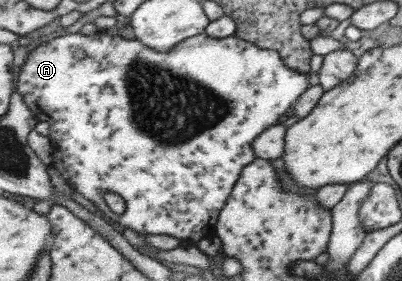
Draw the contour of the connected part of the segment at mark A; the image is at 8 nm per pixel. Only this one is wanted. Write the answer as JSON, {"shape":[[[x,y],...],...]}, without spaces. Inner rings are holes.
{"shape":[[[81,31],[75,32],[72,34],[66,34],[64,36],[58,36],[57,38],[53,38],[52,40],[45,42],[37,49],[33,50],[28,58],[24,61],[22,65],[22,70],[19,73],[19,81],[17,81],[16,91],[18,91],[25,99],[25,104],[29,107],[29,110],[33,112],[35,118],[38,121],[45,120],[47,123],[50,123],[51,133],[48,135],[52,142],[54,143],[54,148],[56,151],[54,152],[54,160],[51,163],[51,167],[58,169],[59,173],[65,177],[70,184],[74,187],[76,191],[78,191],[82,196],[86,199],[90,200],[103,214],[109,216],[112,220],[118,222],[123,225],[125,228],[129,228],[134,230],[135,232],[140,232],[141,234],[153,234],[153,235],[172,235],[173,237],[177,237],[177,239],[181,239],[183,244],[197,246],[200,241],[204,237],[213,237],[216,236],[216,226],[218,223],[218,219],[220,214],[222,213],[222,209],[227,205],[227,200],[230,198],[232,191],[235,188],[235,185],[239,182],[239,179],[242,178],[243,170],[253,163],[256,160],[256,153],[254,150],[255,140],[261,135],[264,130],[269,129],[271,126],[277,124],[277,120],[281,119],[291,107],[294,107],[295,103],[298,102],[298,99],[309,89],[309,76],[312,73],[303,73],[297,72],[295,69],[291,68],[290,65],[283,60],[283,57],[274,50],[269,48],[261,48],[258,47],[257,44],[249,43],[246,40],[240,39],[239,36],[233,35],[229,36],[225,39],[213,39],[211,36],[208,36],[206,33],[201,35],[195,35],[195,38],[187,39],[187,41],[183,41],[183,43],[179,43],[173,51],[169,51],[169,53],[162,53],[159,51],[153,51],[149,47],[146,47],[145,44],[138,41],[136,38],[129,41],[129,39],[125,39],[125,37],[121,37],[118,31],[104,31],[98,32],[95,35],[83,35]],[[105,191],[115,192],[120,195],[126,204],[125,211],[122,214],[117,214],[109,209],[109,205],[103,199],[103,193]]]}

